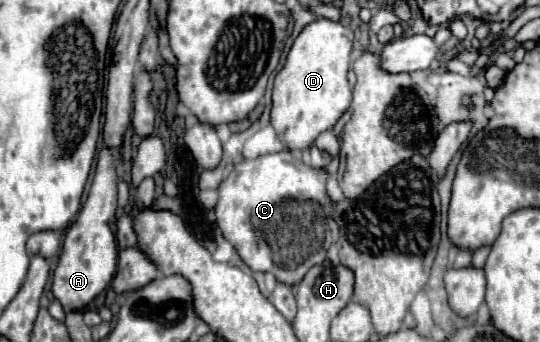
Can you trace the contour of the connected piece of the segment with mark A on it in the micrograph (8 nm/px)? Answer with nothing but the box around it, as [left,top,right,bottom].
[52,147,118,311]

